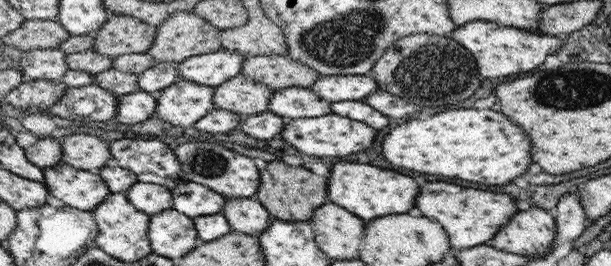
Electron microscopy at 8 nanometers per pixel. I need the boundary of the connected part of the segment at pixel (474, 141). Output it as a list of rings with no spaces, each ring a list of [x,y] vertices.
[[[446,110],[422,120],[396,126],[382,142],[382,156],[398,166],[422,174],[460,178],[476,184],[508,184],[530,166],[528,136],[494,110]]]

